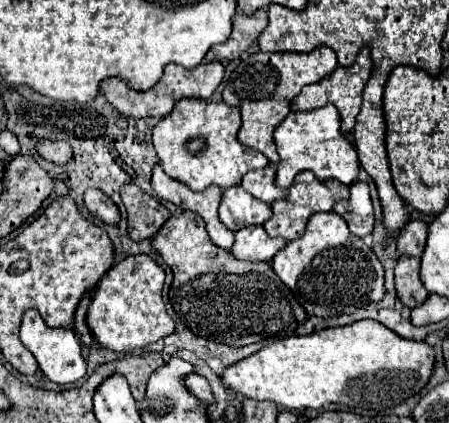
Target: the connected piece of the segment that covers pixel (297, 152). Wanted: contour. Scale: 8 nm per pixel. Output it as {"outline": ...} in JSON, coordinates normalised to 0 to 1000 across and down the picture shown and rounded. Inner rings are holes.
{"outline":[[[724,248],[697,262],[670,262],[670,267],[644,267],[635,286],[612,305],[612,343],[626,381],[617,385],[617,437],[626,447],[644,447],[653,433],[653,418],[666,404],[697,404],[710,423],[751,423],[764,437],[791,433],[800,414],[800,376],[795,357],[782,343],[782,333],[759,319],[759,281],[755,262],[742,248]]]}

